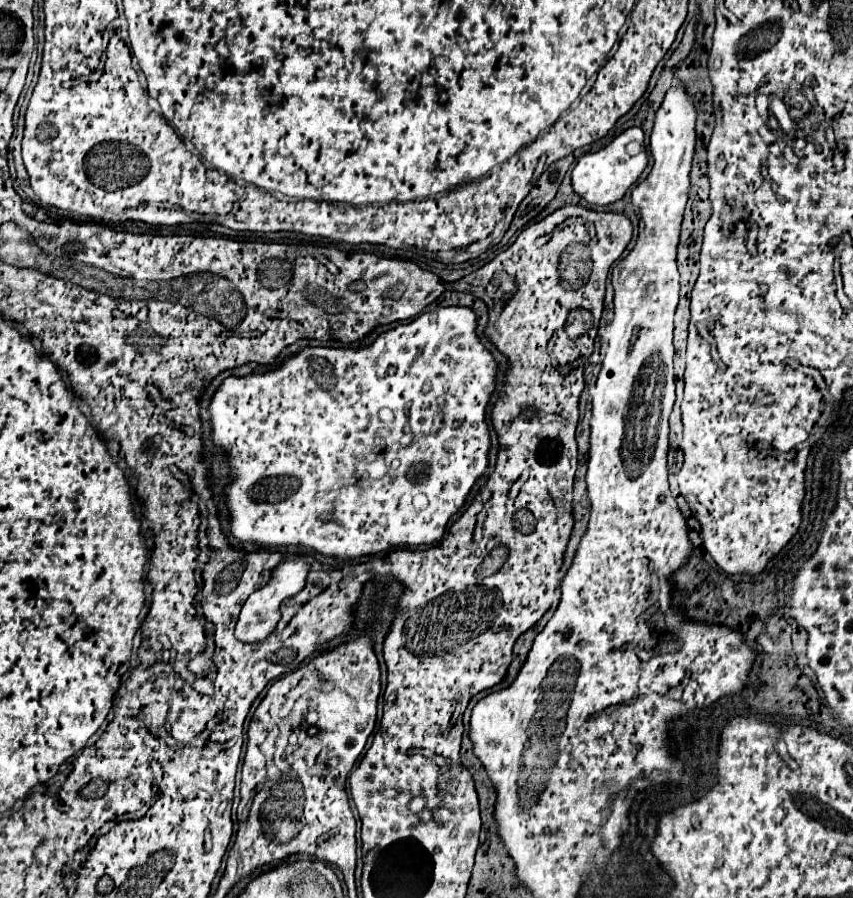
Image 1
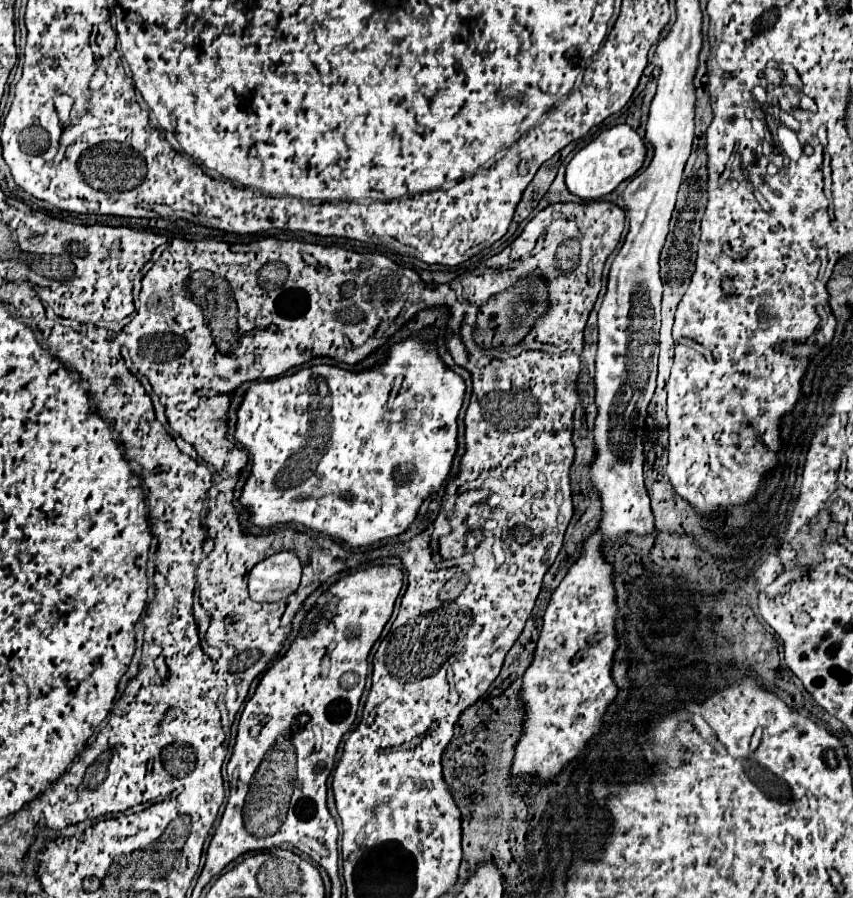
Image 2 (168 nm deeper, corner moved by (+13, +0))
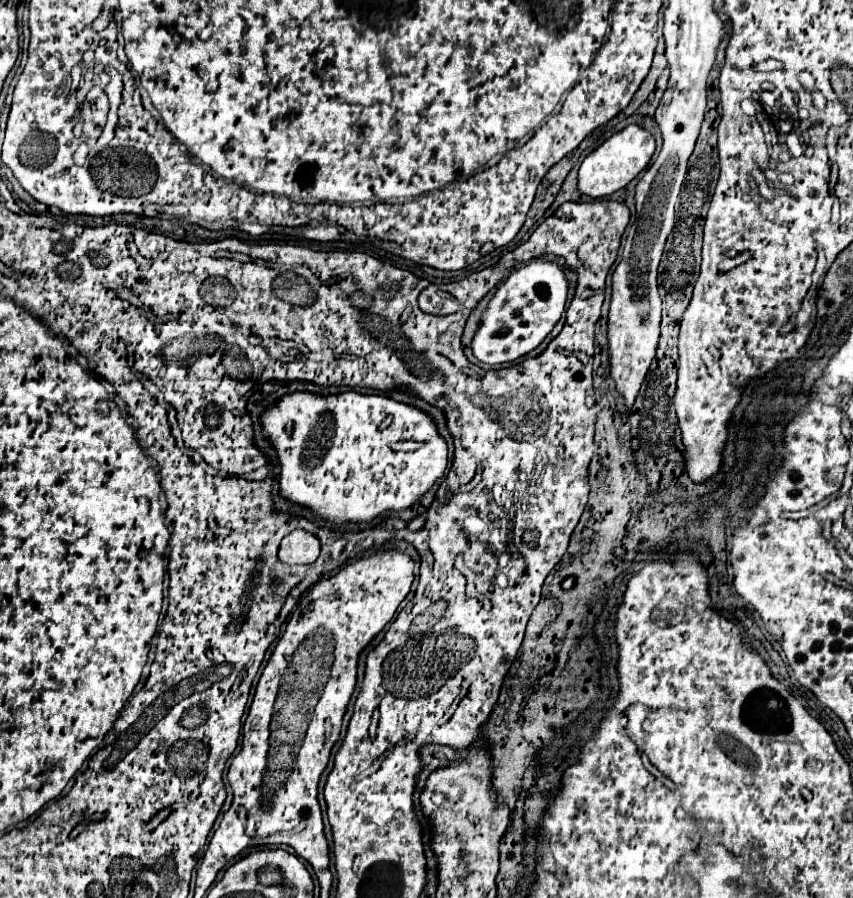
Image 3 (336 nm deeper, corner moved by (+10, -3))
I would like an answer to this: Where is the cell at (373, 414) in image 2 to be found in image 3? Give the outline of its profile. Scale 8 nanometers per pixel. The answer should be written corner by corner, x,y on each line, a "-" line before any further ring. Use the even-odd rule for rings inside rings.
295,390
265,406
259,424
263,438
269,440
281,466
279,496
337,526
369,524
377,516
411,508
439,478
443,478
449,462
447,442
439,434
433,416
417,406
395,402
387,396
369,396
353,390
321,396
307,390
-
407,440
413,440
415,446
395,446

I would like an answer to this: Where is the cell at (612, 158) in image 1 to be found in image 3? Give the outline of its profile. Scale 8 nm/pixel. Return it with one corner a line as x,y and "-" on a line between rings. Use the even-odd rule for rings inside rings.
629,124
621,132
613,134
599,148
595,148
579,166
577,188
589,198
605,198
625,188
639,172
643,172
655,152
655,138
641,126

